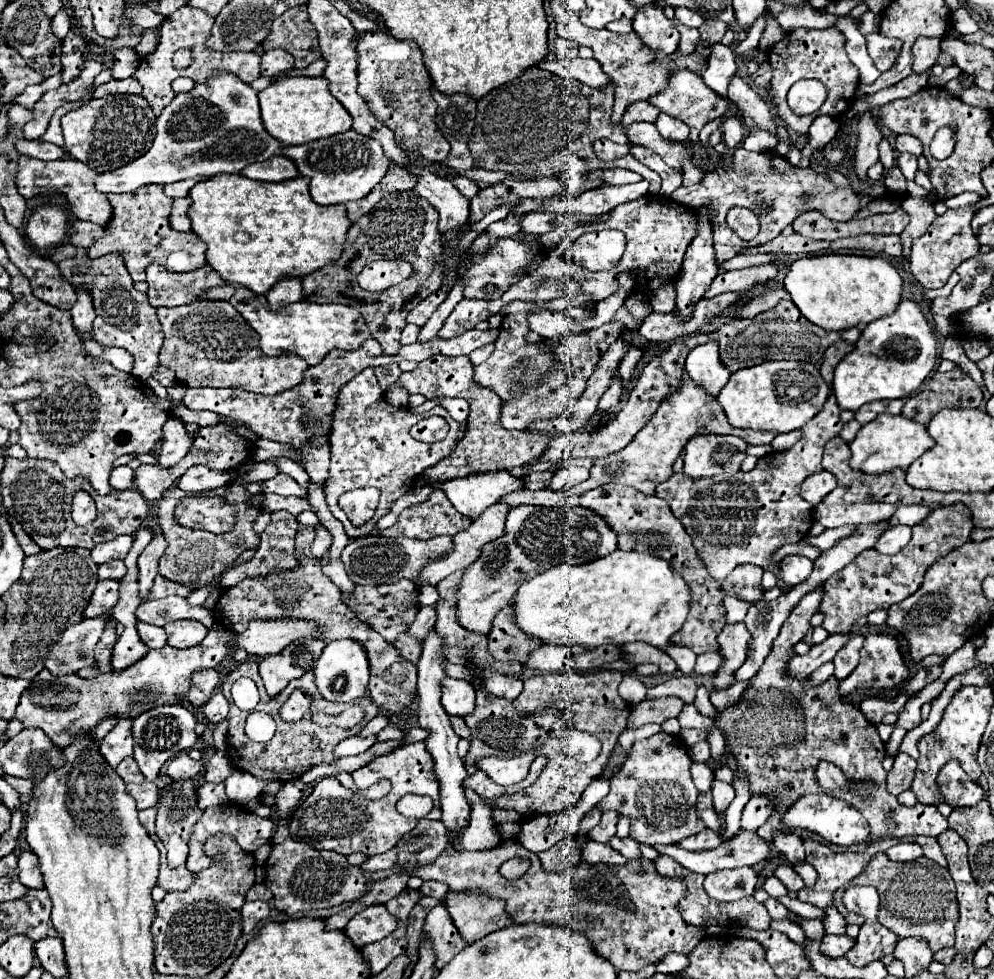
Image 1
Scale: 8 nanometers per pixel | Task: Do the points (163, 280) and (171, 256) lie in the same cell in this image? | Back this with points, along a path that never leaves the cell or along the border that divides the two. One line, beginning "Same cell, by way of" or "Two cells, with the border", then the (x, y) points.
Two cells, with the border (146, 280), (147, 268), (153, 264), (163, 267), (164, 269), (166, 269), (166, 271), (183, 273), (195, 271), (196, 269), (203, 267), (206, 263)

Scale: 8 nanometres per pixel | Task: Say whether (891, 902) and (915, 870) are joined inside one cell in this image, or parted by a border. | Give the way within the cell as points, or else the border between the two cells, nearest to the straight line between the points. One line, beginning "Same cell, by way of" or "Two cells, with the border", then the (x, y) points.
Same cell, by way of (904, 888)

